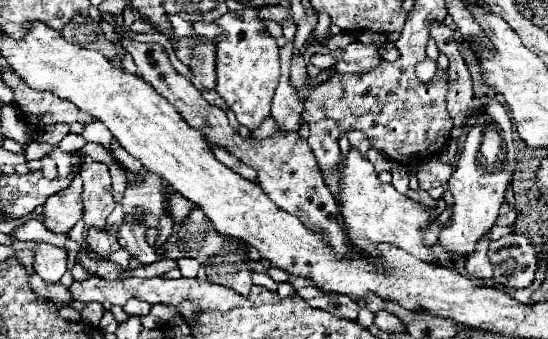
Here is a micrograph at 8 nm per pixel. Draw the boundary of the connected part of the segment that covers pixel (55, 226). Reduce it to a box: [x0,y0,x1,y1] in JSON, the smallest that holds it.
[44,175,82,233]

